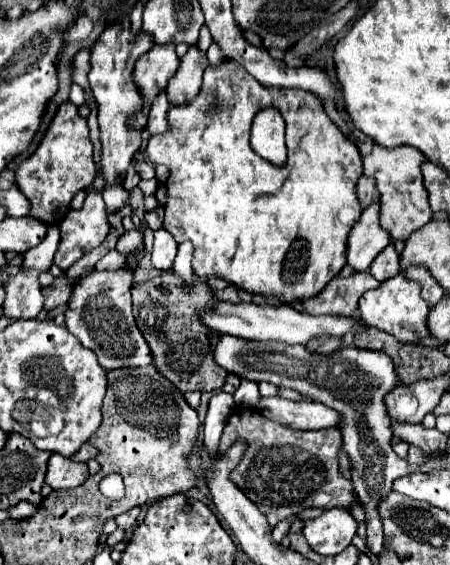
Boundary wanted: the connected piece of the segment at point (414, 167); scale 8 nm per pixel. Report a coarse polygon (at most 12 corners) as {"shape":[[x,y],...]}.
{"shape":[[409,145],[363,157],[381,227],[407,239],[431,221],[421,165]]}

